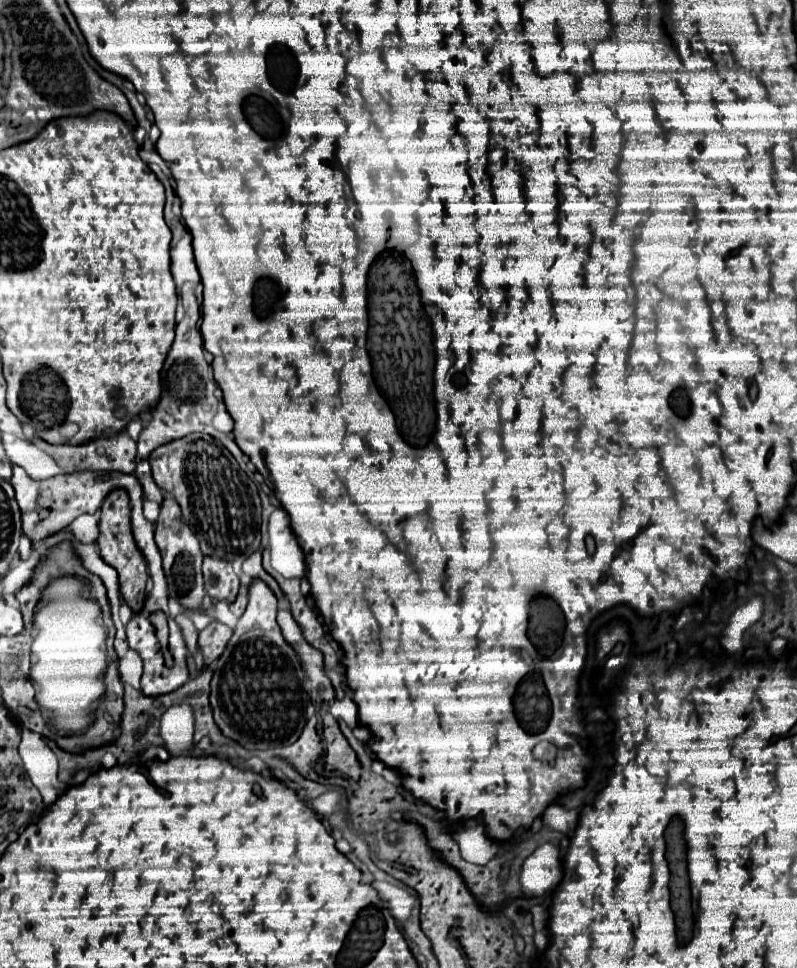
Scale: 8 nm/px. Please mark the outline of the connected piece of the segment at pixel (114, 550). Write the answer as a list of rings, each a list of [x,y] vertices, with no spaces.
[[[116,489],[112,491],[104,505],[102,505],[102,517],[100,517],[100,537],[98,537],[98,549],[102,559],[118,571],[118,581],[120,581],[120,595],[122,601],[132,609],[132,613],[142,611],[144,599],[146,599],[146,581],[148,581],[148,571],[146,571],[146,559],[136,547],[136,541],[132,537],[132,527],[130,527],[130,501],[126,491]]]

